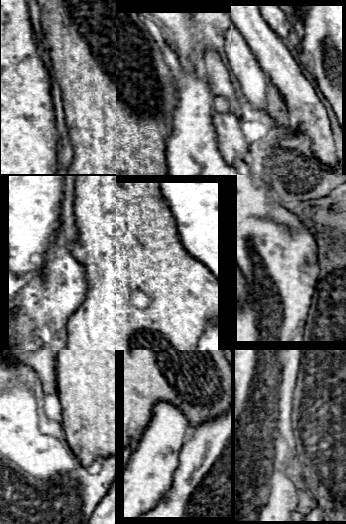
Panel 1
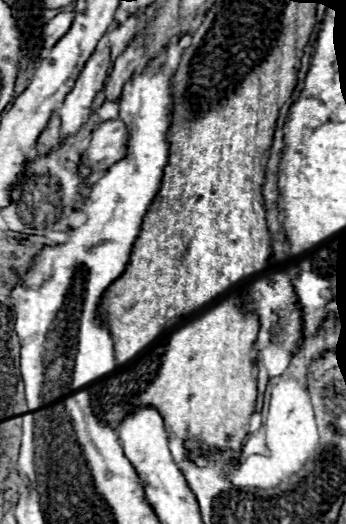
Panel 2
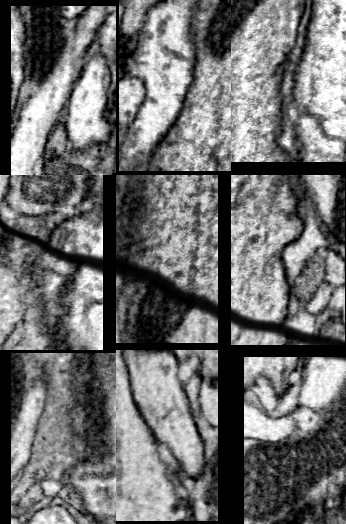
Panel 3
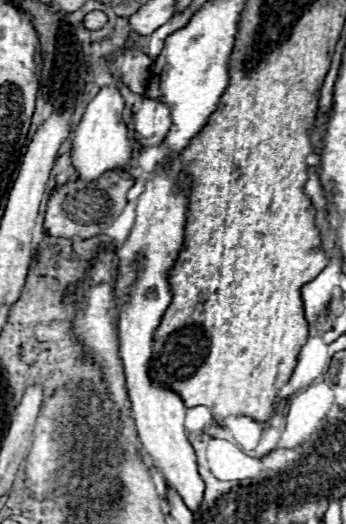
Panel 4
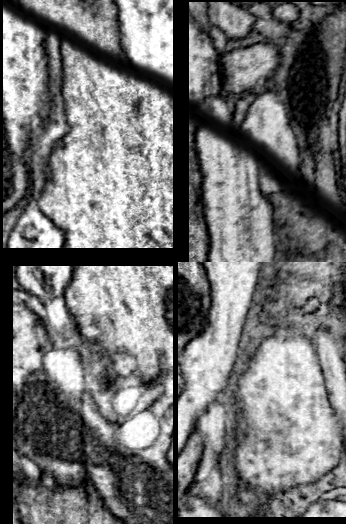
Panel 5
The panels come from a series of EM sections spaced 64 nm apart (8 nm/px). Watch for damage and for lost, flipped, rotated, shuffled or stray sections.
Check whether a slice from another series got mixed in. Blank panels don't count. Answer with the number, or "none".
none

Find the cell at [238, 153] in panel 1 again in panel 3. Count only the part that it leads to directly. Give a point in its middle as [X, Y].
[130, 94]

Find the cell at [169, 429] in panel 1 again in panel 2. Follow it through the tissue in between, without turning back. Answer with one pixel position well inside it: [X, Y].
[142, 430]

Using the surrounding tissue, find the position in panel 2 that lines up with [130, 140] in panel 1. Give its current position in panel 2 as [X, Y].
[201, 156]

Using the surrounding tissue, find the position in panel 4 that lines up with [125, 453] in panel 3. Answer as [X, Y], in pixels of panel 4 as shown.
[133, 496]

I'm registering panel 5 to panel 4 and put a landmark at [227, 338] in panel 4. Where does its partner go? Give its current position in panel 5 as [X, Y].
[149, 304]

